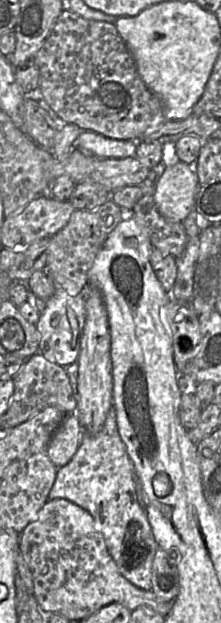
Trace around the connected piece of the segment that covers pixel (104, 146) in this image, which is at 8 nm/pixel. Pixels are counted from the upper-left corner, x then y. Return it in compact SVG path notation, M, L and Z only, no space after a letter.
M83 131L76 139L76 147L85 154L99 158L121 159L135 157L137 143L112 139L93 131Z

